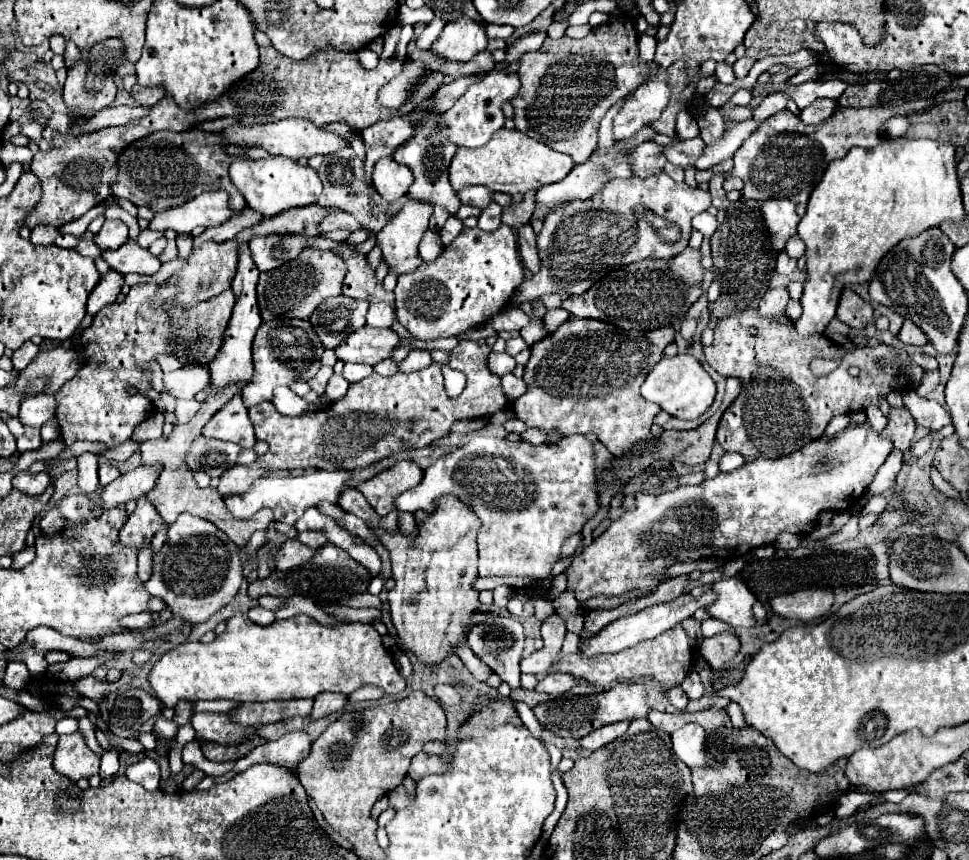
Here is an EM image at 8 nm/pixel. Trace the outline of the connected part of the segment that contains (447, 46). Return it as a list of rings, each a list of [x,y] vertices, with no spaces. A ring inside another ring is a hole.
[[[460,17],[458,21],[452,21],[444,27],[440,37],[432,43],[430,51],[446,61],[466,63],[476,53],[484,51],[486,43],[488,37],[484,33],[484,25],[468,17]]]

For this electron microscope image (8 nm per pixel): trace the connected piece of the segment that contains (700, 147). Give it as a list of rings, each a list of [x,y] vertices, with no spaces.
[[[694,137],[688,141],[682,141],[678,145],[670,145],[664,149],[664,155],[670,163],[686,169],[686,167],[694,167],[696,159],[702,155],[706,143],[702,141],[702,137]]]

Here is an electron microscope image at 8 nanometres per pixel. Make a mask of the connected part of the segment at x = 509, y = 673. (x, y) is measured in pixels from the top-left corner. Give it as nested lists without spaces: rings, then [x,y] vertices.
[[[498,615],[494,623],[480,623],[474,625],[472,631],[468,633],[468,645],[470,649],[504,681],[510,685],[510,689],[520,687],[520,659],[522,659],[522,649],[524,649],[524,627],[504,615]]]

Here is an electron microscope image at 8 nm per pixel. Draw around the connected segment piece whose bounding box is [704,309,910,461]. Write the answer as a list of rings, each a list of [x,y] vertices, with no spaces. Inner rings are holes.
[[[756,309],[736,311],[734,315],[720,319],[714,327],[714,343],[704,347],[704,355],[714,371],[742,381],[742,393],[724,411],[718,423],[716,441],[726,453],[740,453],[746,461],[790,455],[822,437],[832,417],[844,413],[852,415],[864,411],[868,405],[878,407],[880,399],[890,391],[910,391],[896,349],[888,345],[860,347],[842,357],[840,347],[824,335],[802,337],[792,323],[784,325],[774,319],[762,319]],[[750,327],[758,327],[756,337],[748,333]],[[818,357],[838,359],[840,363],[828,375],[816,377],[810,371],[810,361]],[[878,359],[886,359],[886,369],[876,365]],[[850,365],[860,367],[858,377],[848,373]]]

